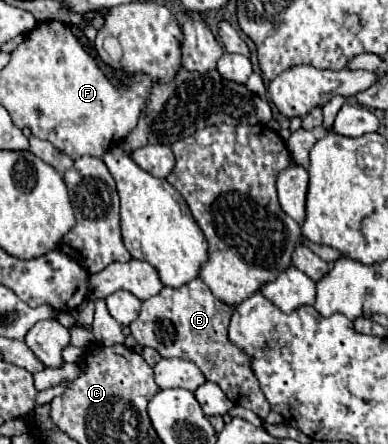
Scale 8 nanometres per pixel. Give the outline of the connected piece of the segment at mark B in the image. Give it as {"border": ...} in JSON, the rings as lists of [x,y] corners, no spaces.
{"border":[[[192,279],[178,289],[164,287],[158,295],[142,301],[140,315],[130,323],[130,331],[140,347],[152,347],[160,357],[194,361],[210,381],[220,385],[232,403],[254,411],[260,419],[266,419],[270,405],[260,389],[256,373],[252,373],[252,357],[228,339],[232,311],[234,309],[216,299],[200,279]]]}

